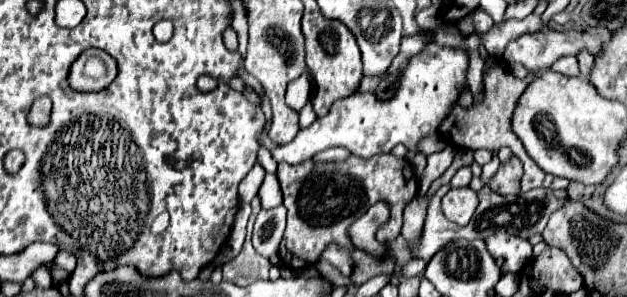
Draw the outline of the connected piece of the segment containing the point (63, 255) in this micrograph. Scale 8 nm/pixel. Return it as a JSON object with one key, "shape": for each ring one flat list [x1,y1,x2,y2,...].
{"shape":[[59,251,53,263,53,267,57,266,65,269,67,273,73,273,73,269,75,269,75,255,71,255,67,251]]}

